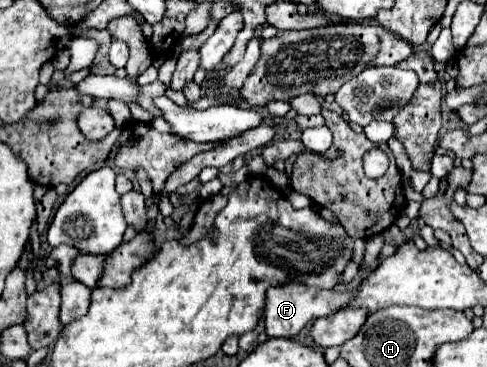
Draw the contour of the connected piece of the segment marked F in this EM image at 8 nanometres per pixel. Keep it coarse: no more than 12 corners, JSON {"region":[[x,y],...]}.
{"region":[[297,280],[267,288],[269,338],[295,336],[307,322],[347,304],[351,292]]}

